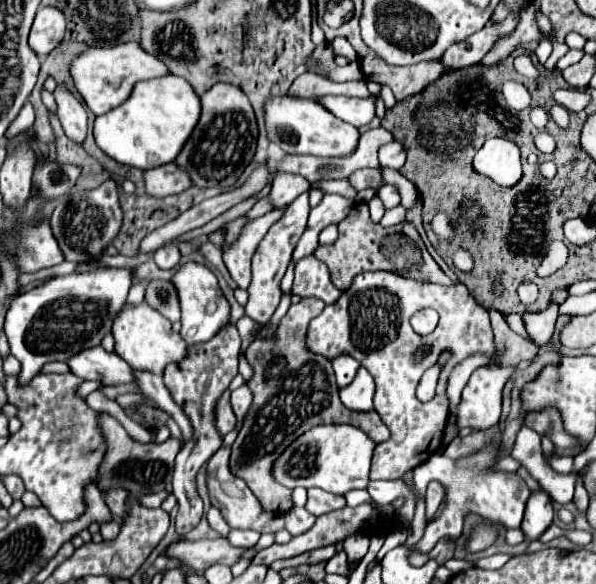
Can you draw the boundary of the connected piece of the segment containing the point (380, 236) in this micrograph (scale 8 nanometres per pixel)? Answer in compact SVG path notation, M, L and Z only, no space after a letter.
M357 202L349 216L339 222L339 238L333 246L319 246L315 250L315 256L327 264L331 272L331 280L339 290L347 290L353 276L361 272L375 272L375 270L387 270L401 274L405 278L413 278L417 282L435 282L435 284L447 284L453 286L453 280L445 276L445 272L437 266L437 262L429 256L425 248L419 248L417 244L423 244L417 228L411 222L401 222L391 228L383 228L381 224L375 224L369 216L367 204Z

